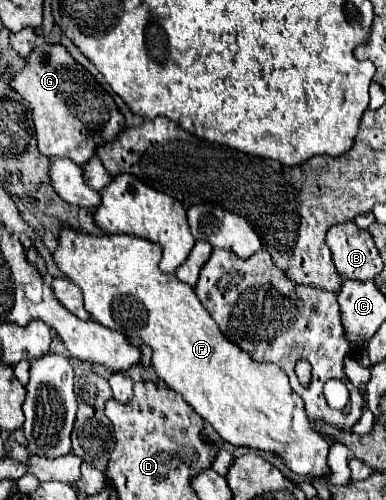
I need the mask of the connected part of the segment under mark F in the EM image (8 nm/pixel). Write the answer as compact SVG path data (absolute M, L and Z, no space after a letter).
M62 228L60 232L60 244L54 252L54 262L56 266L76 284L80 286L82 294L84 294L84 308L88 314L92 314L92 320L100 322L102 326L106 328L112 328L112 330L120 330L126 338L138 338L142 340L146 346L152 348L152 360L154 360L154 370L156 374L160 376L160 380L166 382L166 386L170 386L172 390L176 390L178 394L182 394L182 398L192 406L192 410L196 414L200 414L206 422L210 422L210 426L232 446L246 446L246 448L256 448L256 450L262 450L262 452L270 452L274 456L278 456L294 474L300 474L300 476L306 476L306 474L312 474L314 478L328 478L330 476L330 468L328 468L328 450L330 446L334 444L334 440L330 440L328 436L324 436L322 432L318 432L314 428L314 424L310 424L306 412L304 412L304 402L302 398L290 388L288 384L288 376L284 374L284 370L280 370L276 364L272 362L256 362L252 360L252 356L248 356L244 350L240 350L236 344L232 344L222 332L220 328L214 324L214 320L210 318L208 310L202 306L202 302L198 300L198 296L194 294L194 288L188 286L188 284L182 284L174 274L164 274L160 268L158 268L158 262L162 258L162 248L154 242L148 242L144 238L138 238L138 236L130 236L130 234L114 234L114 236L86 236L86 234L78 234L76 230L72 228Z

